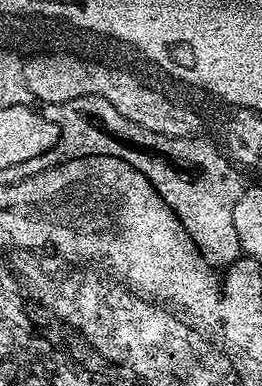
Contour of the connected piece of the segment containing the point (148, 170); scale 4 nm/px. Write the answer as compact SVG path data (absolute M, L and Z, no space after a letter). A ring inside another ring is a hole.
M72 101L72 105L64 109L64 141L60 141L60 149L56 149L52 157L44 157L44 161L31 160L30 164L41 172L48 169L48 161L56 162L56 157L64 159L64 153L68 153L68 161L74 159L72 153L82 153L84 156L114 155L130 163L130 167L150 179L158 195L186 226L190 239L209 265L227 267L240 260L242 250L233 223L234 205L246 181L232 173L208 145L200 145L200 141L172 141L169 147L160 137L151 137L144 129L128 125L128 121L124 121L112 105L104 105L104 101Z

